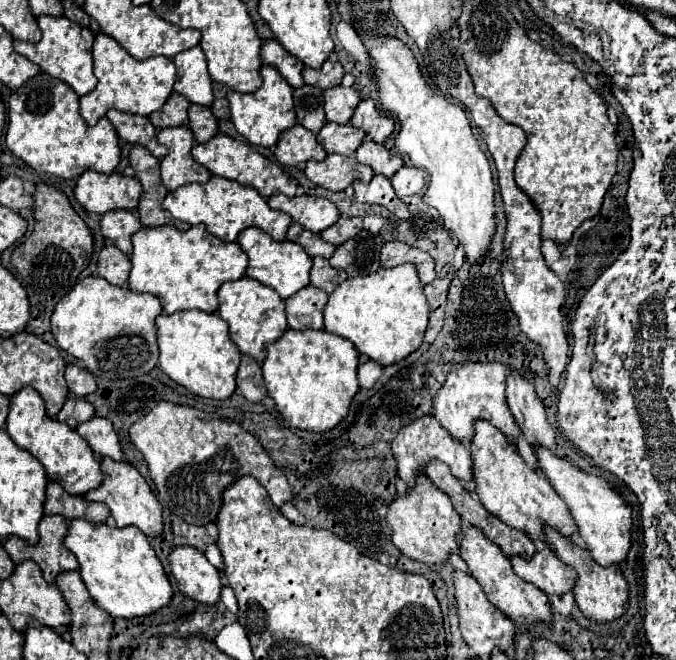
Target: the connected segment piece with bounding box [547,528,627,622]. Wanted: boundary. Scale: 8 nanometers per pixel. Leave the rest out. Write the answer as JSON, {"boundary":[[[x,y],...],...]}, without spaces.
{"boundary":[[[547,528],[547,542],[551,542],[551,546],[555,548],[557,556],[561,556],[563,562],[567,562],[569,566],[573,566],[577,570],[577,580],[575,580],[575,602],[581,608],[581,612],[597,622],[607,622],[607,620],[615,620],[619,618],[625,608],[627,608],[627,582],[623,580],[621,568],[617,564],[611,564],[607,568],[595,564],[595,560],[591,558],[591,554],[587,552],[587,548],[575,544],[571,538],[565,538],[561,532],[555,532],[555,528]]]}

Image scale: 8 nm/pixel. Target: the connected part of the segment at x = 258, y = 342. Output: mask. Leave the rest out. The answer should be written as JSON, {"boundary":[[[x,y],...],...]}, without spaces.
{"boundary":[[[243,276],[237,282],[225,282],[217,292],[217,300],[217,314],[229,324],[229,338],[235,342],[239,352],[255,358],[257,362],[263,362],[265,344],[277,340],[283,334],[283,328],[287,328],[285,304],[281,296],[273,288],[267,288],[265,284],[259,284],[257,280]]]}

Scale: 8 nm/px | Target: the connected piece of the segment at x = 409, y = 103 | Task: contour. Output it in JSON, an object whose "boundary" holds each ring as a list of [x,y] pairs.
{"boundary":[[[361,30],[359,36],[375,62],[373,80],[379,88],[381,112],[393,116],[401,126],[395,136],[395,150],[407,154],[413,166],[427,174],[429,184],[423,200],[439,210],[445,228],[449,228],[453,238],[463,244],[469,262],[481,262],[495,232],[495,186],[489,160],[481,150],[465,112],[447,102],[441,94],[435,94],[425,82],[413,52],[401,40],[391,36],[371,36],[365,30]]]}

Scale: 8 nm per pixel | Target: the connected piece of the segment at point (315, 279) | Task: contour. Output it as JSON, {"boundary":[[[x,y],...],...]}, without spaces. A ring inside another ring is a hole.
{"boundary":[[[313,258],[313,268],[311,268],[311,284],[325,290],[325,292],[333,292],[343,280],[347,278],[347,274],[343,270],[335,270],[331,268],[327,258]]]}

